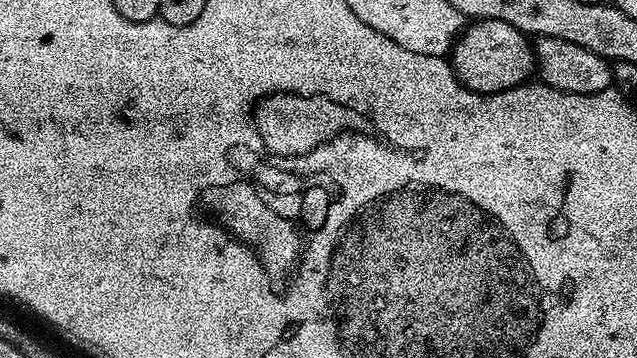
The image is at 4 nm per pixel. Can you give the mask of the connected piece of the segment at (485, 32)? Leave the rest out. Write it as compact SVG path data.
M476 20L465 25L450 51L450 61L456 79L468 90L479 94L497 94L525 85L536 70L535 52L529 35L518 32L518 28L502 20Z

